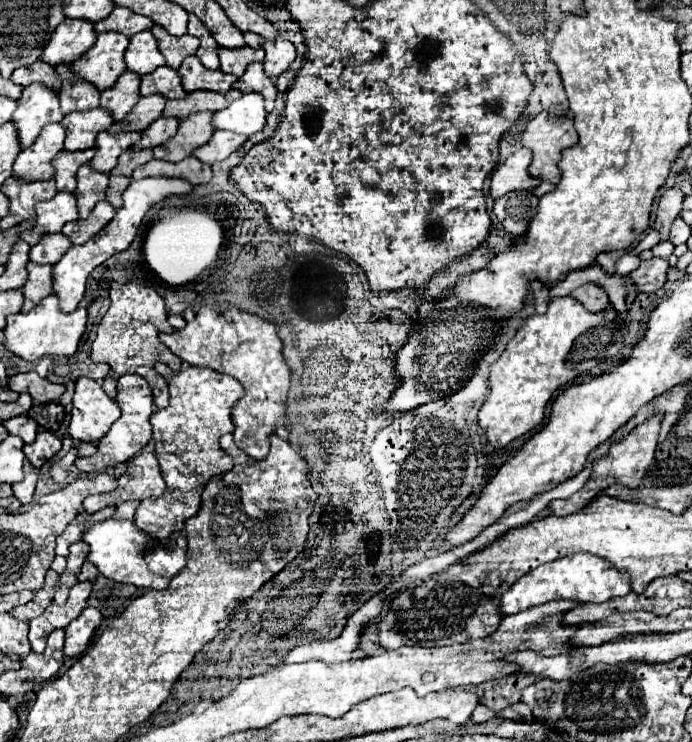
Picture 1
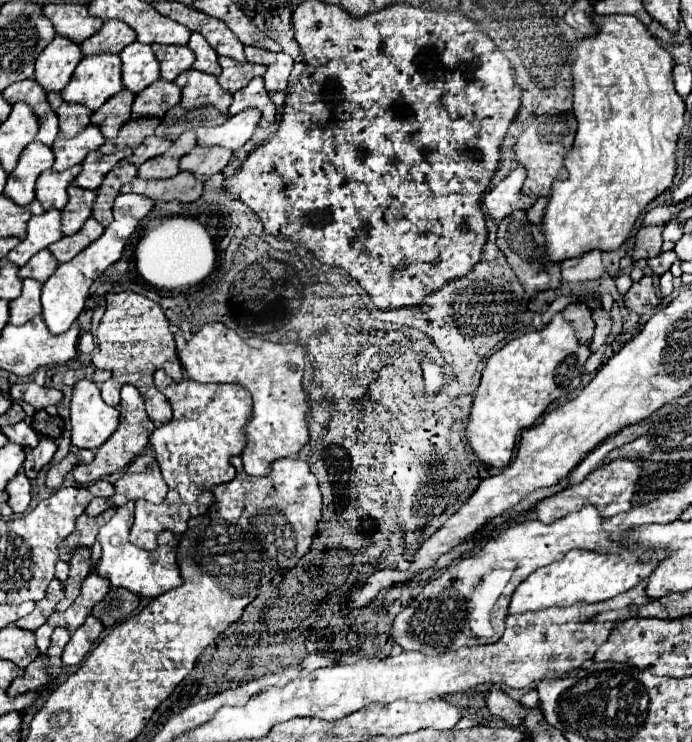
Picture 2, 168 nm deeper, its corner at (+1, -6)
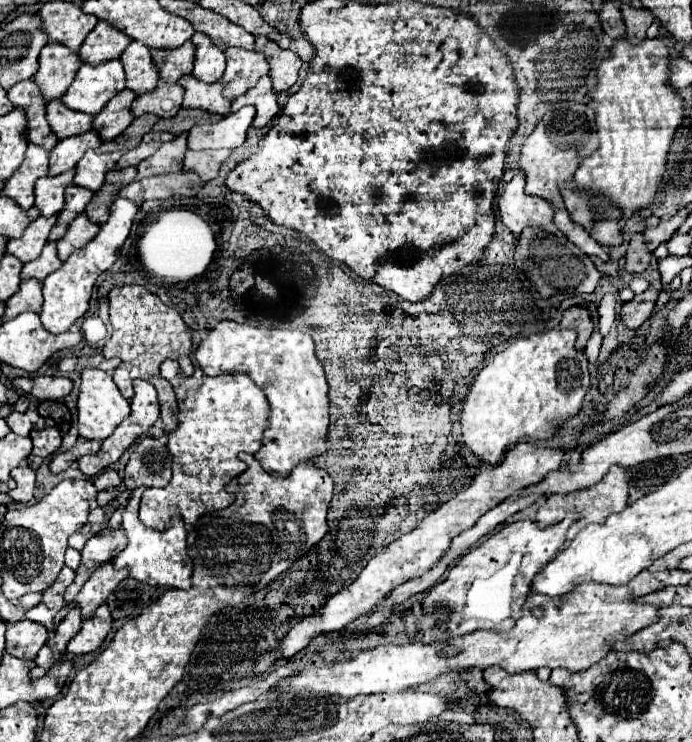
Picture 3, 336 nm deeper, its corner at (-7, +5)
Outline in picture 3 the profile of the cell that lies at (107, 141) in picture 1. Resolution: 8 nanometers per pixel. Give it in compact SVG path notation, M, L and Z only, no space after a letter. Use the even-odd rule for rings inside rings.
M95 150L85 152L75 166L73 184L87 188L91 192L97 192L103 186L107 170L111 170L119 158L121 158L121 152L113 152L113 154L97 154Z

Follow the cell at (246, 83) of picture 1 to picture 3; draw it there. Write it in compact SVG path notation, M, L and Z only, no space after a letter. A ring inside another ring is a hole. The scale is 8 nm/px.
M263 76L255 88L251 88L249 92L245 92L243 96L239 96L233 104L231 104L231 112L237 112L239 108L243 106L255 106L257 114L253 118L253 124L255 128L263 128L277 112L279 112L279 106L277 106L277 96L271 88L271 80L269 76Z

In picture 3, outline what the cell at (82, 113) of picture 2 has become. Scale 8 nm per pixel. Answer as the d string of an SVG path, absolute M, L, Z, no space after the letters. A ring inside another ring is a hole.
M61 100L49 102L47 104L47 122L57 136L57 140L65 140L83 132L91 130L93 116L83 114L83 112L73 112L61 104Z

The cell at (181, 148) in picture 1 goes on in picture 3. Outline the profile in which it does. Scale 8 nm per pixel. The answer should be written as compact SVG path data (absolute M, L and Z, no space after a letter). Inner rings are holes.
M181 134L175 140L161 144L161 148L153 156L139 162L135 180L155 176L155 174L169 174L169 172L183 170L185 150L187 150L187 134Z

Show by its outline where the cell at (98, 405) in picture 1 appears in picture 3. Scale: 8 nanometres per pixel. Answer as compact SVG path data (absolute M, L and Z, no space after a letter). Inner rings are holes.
M85 368L81 372L81 392L77 400L77 416L79 416L79 434L83 438L103 442L129 416L129 412L131 412L129 400L121 396L111 374L103 370L93 370L93 368Z

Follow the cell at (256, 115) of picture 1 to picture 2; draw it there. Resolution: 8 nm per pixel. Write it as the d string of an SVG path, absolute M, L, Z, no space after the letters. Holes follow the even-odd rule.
M251 107L229 117L225 123L217 127L197 127L197 143L207 147L221 145L221 147L229 147L231 151L237 151L245 141L251 139L253 131L259 125L259 119L261 119L261 111Z

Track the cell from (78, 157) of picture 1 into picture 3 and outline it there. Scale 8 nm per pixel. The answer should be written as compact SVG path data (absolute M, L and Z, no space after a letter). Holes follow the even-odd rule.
M67 170L55 178L45 176L35 184L35 208L39 208L41 216L49 218L59 214L65 202L65 188L73 182L75 170Z

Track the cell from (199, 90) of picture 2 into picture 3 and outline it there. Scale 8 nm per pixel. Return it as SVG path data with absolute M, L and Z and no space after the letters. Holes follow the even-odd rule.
M191 74L179 78L177 82L183 90L185 90L185 98L183 98L183 108L197 108L197 110L207 110L213 114L229 114L231 110L231 102L225 100L221 96L221 88L223 82L215 82L215 84L205 84L201 80L195 80Z

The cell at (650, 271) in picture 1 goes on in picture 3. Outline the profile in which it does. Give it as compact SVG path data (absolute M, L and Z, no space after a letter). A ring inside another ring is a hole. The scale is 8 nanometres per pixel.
M649 286L643 294L637 294L631 302L623 304L621 308L621 322L631 328L631 330L637 330L651 314L653 306L655 306L655 300L659 296L659 290L655 290L653 286Z

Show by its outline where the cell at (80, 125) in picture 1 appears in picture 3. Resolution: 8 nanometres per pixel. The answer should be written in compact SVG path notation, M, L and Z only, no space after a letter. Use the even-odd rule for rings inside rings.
M91 130L79 136L61 140L49 154L49 176L57 176L57 174L63 174L65 170L75 168L75 164L81 160L85 150L89 148L95 150L99 146L101 146L101 138L95 136Z

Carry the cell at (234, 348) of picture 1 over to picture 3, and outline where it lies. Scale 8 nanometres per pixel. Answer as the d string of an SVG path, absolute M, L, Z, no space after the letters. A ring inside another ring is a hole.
M231 320L219 322L213 330L209 330L207 338L199 344L195 358L203 368L205 376L219 374L249 374L251 380L265 392L271 404L269 428L265 430L261 450L255 454L255 460L263 466L265 472L273 476L289 476L291 470L307 460L313 460L325 454L327 448L327 430L329 430L329 386L325 380L325 372L321 362L315 356L313 338L301 330L261 330L249 324L237 324Z

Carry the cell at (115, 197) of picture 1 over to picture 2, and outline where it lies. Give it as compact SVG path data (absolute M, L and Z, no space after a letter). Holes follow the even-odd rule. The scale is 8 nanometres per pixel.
M101 185L101 187L97 189L97 199L95 199L95 203L93 203L93 217L99 219L99 223L105 225L105 227L107 227L107 225L111 223L111 219L113 219L111 207L113 207L113 201L115 201L117 195L119 195L119 189L115 189L115 187Z

